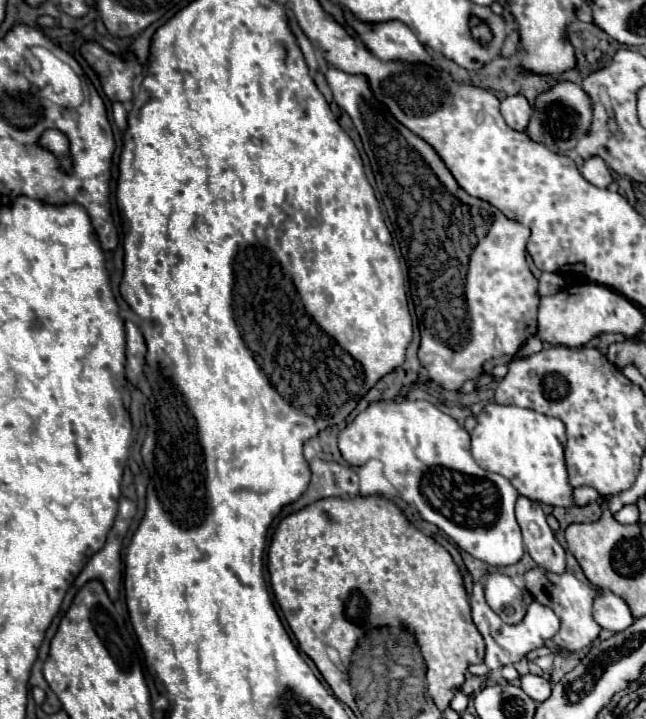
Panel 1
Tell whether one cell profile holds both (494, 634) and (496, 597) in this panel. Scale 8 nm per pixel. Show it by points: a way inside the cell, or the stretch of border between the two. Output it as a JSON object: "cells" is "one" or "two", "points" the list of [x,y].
{"cells":"two","points":[[484,583],[487,604],[507,624],[515,625],[523,620],[527,613],[529,599]]}

